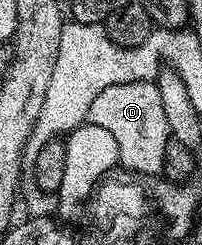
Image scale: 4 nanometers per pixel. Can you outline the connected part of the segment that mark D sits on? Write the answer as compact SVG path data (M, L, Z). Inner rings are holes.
M155 80L111 85L106 87L106 91L98 91L98 95L94 95L94 103L90 103L86 121L114 135L114 143L121 147L123 159L128 165L136 169L143 167L149 174L163 174L170 134L166 107L162 107L160 87Z

